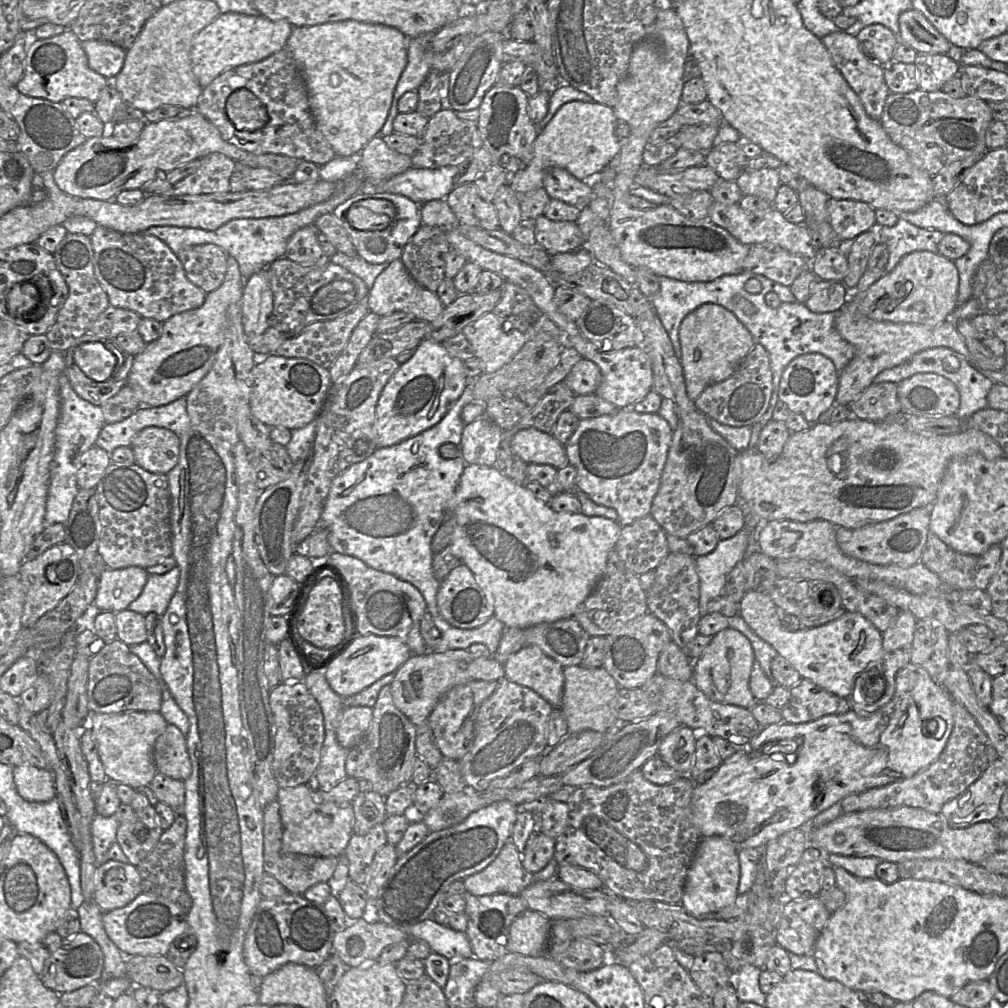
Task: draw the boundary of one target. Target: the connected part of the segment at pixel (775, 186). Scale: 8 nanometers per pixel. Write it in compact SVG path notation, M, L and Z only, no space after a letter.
M764 167L759 170L745 170L736 183L743 195L755 195L773 205L777 191L782 184L778 170Z

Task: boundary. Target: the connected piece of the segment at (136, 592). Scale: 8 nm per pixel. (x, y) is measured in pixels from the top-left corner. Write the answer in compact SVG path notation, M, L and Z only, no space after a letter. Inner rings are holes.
M139 566L105 568L100 575L93 604L101 611L114 613L128 609L143 591L148 577L147 570Z

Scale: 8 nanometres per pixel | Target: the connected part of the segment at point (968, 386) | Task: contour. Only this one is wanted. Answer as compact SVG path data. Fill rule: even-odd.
M945 347L923 350L900 365L880 372L873 383L891 382L898 384L919 373L934 373L954 383L960 394L960 406L956 416L961 420L967 419L979 410L988 408L987 395L994 384L982 375L964 356Z

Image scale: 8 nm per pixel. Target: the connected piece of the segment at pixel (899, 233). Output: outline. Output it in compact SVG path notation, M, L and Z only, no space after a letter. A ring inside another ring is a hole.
M899 215L893 226L876 226L877 241L887 245L889 258L885 272L892 271L900 259L914 251L937 253L938 244L944 233L936 229L921 228L911 224Z

